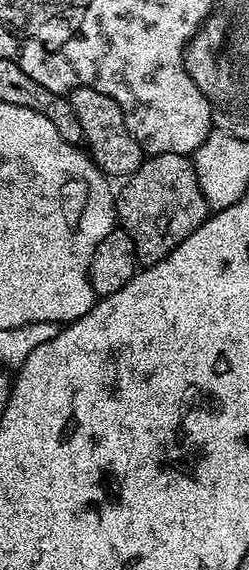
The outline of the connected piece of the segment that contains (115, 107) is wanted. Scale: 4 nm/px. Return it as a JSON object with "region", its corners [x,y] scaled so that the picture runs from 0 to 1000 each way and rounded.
{"region":[[[309,153],[273,161],[269,172],[285,191],[301,191],[301,205],[317,205],[317,219],[333,219],[337,256],[394,296],[426,311],[514,311],[546,304],[590,274],[566,263],[558,247],[542,247],[526,226],[510,226],[502,200],[470,179],[430,163],[398,163],[398,156],[361,153]]]}

